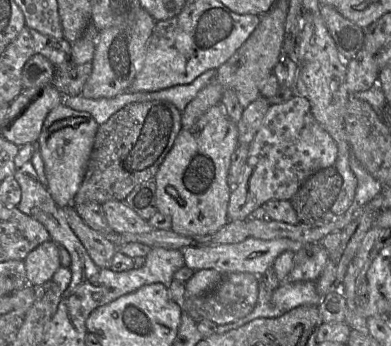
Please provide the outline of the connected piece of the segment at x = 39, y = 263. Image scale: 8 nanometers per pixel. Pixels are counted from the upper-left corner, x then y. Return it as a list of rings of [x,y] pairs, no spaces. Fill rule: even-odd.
[[[48,240],[28,253],[23,261],[28,284],[42,285],[50,280],[61,266],[58,245]]]

